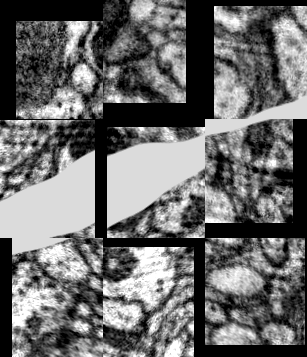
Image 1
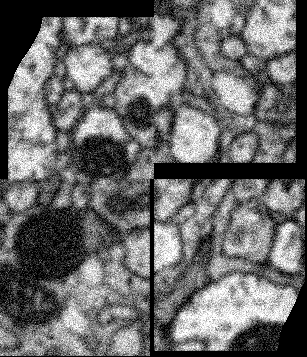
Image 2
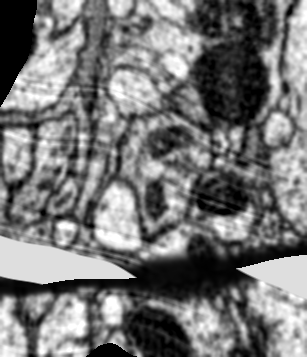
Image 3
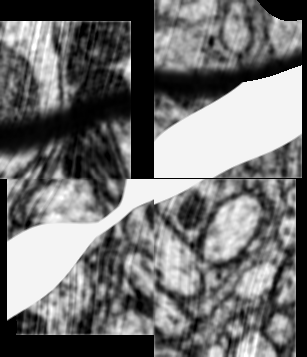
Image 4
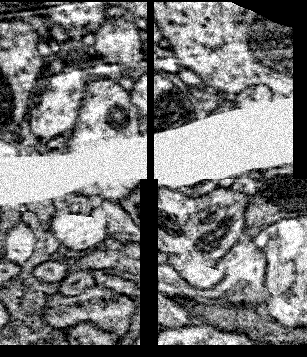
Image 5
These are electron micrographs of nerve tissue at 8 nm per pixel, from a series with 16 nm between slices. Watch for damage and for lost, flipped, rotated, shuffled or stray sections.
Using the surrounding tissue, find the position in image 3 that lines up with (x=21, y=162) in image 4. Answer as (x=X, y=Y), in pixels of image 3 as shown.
(x=287, y=210)

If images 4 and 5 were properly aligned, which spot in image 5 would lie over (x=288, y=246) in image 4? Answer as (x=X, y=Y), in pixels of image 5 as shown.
(x=37, y=270)

